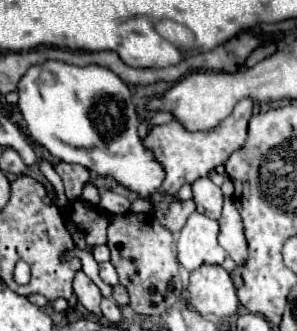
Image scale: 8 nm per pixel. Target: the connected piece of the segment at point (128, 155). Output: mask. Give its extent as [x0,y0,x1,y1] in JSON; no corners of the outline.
[18,60,164,200]

